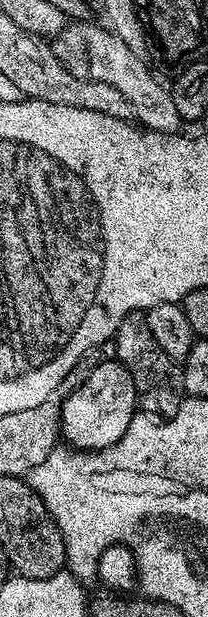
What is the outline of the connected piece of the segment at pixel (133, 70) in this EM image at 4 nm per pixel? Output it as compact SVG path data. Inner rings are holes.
M65 24L60 36L51 42L56 58L84 81L110 83L114 91L122 91L122 99L126 99L135 120L143 128L152 129L156 133L180 133L182 122L178 107L174 107L171 88L163 85L148 70L141 54L130 51L130 47L126 47L126 43L122 43L122 39L118 39L111 28L101 25Z

